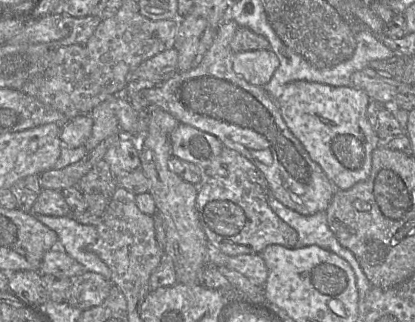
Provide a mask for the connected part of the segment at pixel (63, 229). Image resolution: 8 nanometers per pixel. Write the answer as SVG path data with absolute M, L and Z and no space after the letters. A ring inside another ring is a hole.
M32 214L45 226L56 232L59 247L86 270L101 274L106 279L111 279L109 267L94 252L86 250L90 244L98 239L98 231L94 225L83 225L71 216L55 217L42 214Z

